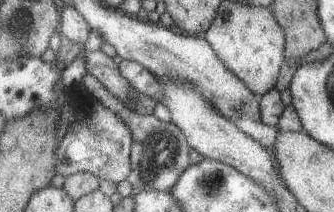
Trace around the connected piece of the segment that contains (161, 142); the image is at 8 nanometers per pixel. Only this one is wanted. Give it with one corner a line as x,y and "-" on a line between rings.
89,72
82,84
88,98
102,101
110,110
116,111
130,125
131,131
134,133
132,170
127,179
134,187
134,193
138,194
146,190
170,192
190,164
185,132
173,121
161,121
153,114
143,115
131,110
118,97
115,97
102,81

